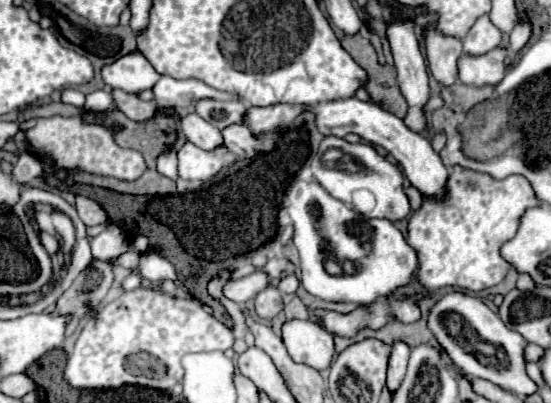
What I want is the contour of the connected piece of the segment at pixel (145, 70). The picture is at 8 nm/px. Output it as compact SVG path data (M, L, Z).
M138 51L126 53L126 55L118 57L116 61L112 61L110 65L104 65L100 73L102 73L102 79L106 85L124 89L128 93L138 93L142 89L150 89L154 85L154 81L158 81L158 77L160 77L154 71L154 67L150 65L150 61L146 57L142 57L142 53L138 53Z

